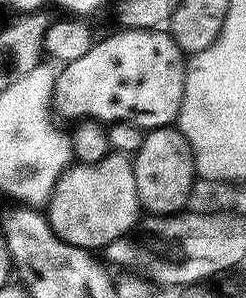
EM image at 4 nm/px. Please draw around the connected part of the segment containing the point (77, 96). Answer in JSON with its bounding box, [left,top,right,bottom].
[53,28,187,130]

